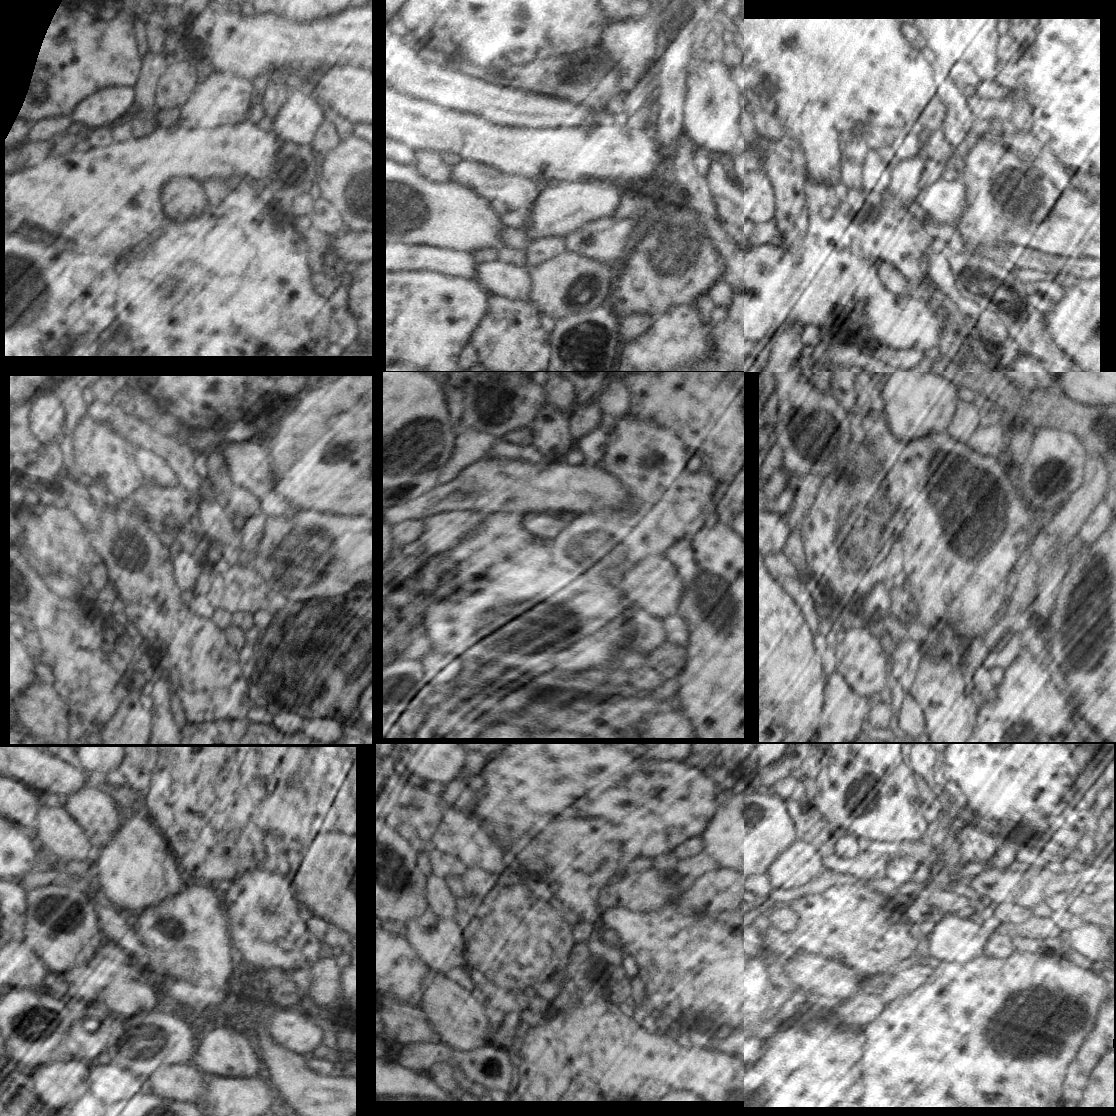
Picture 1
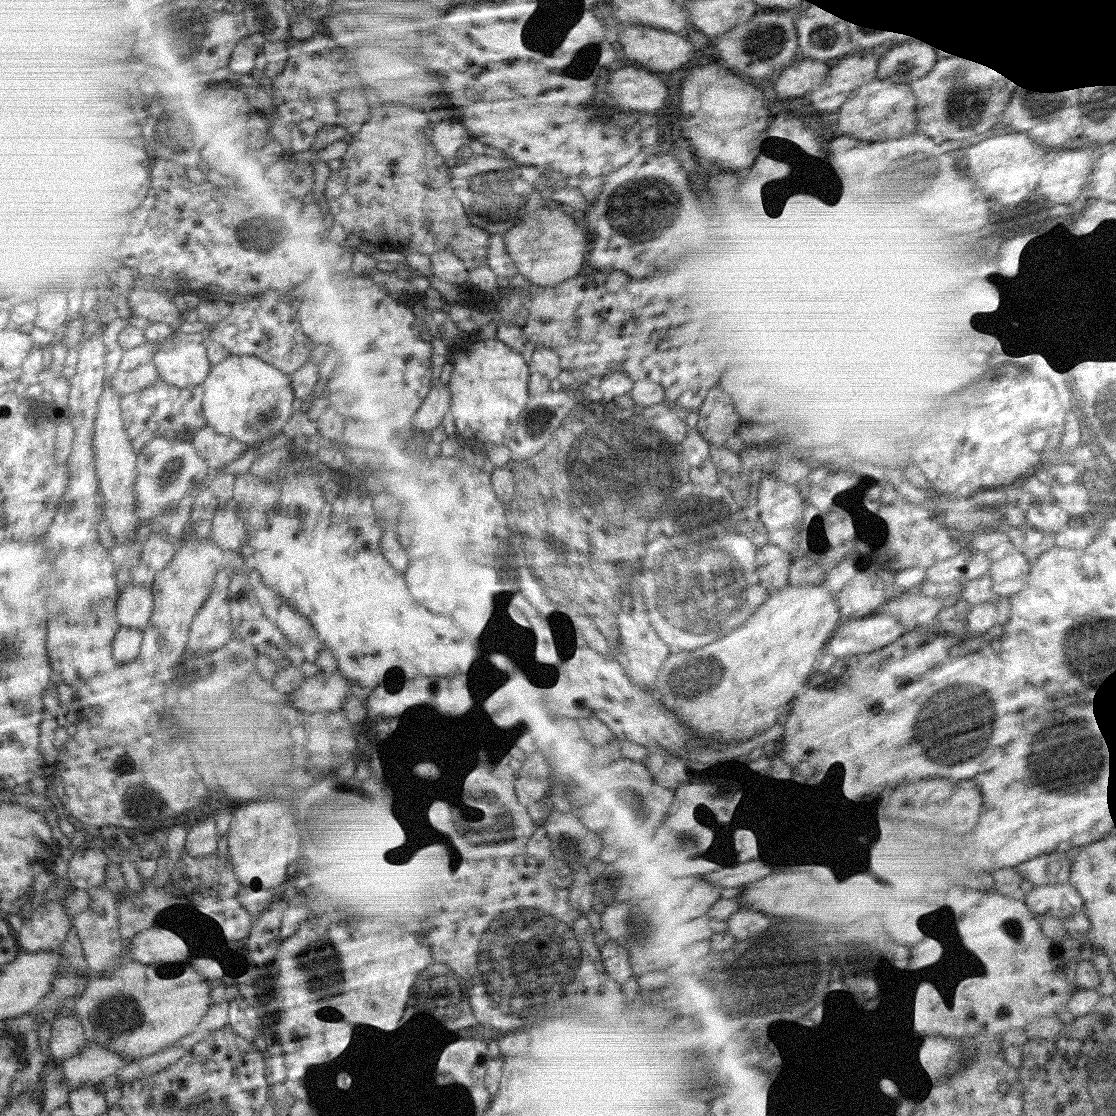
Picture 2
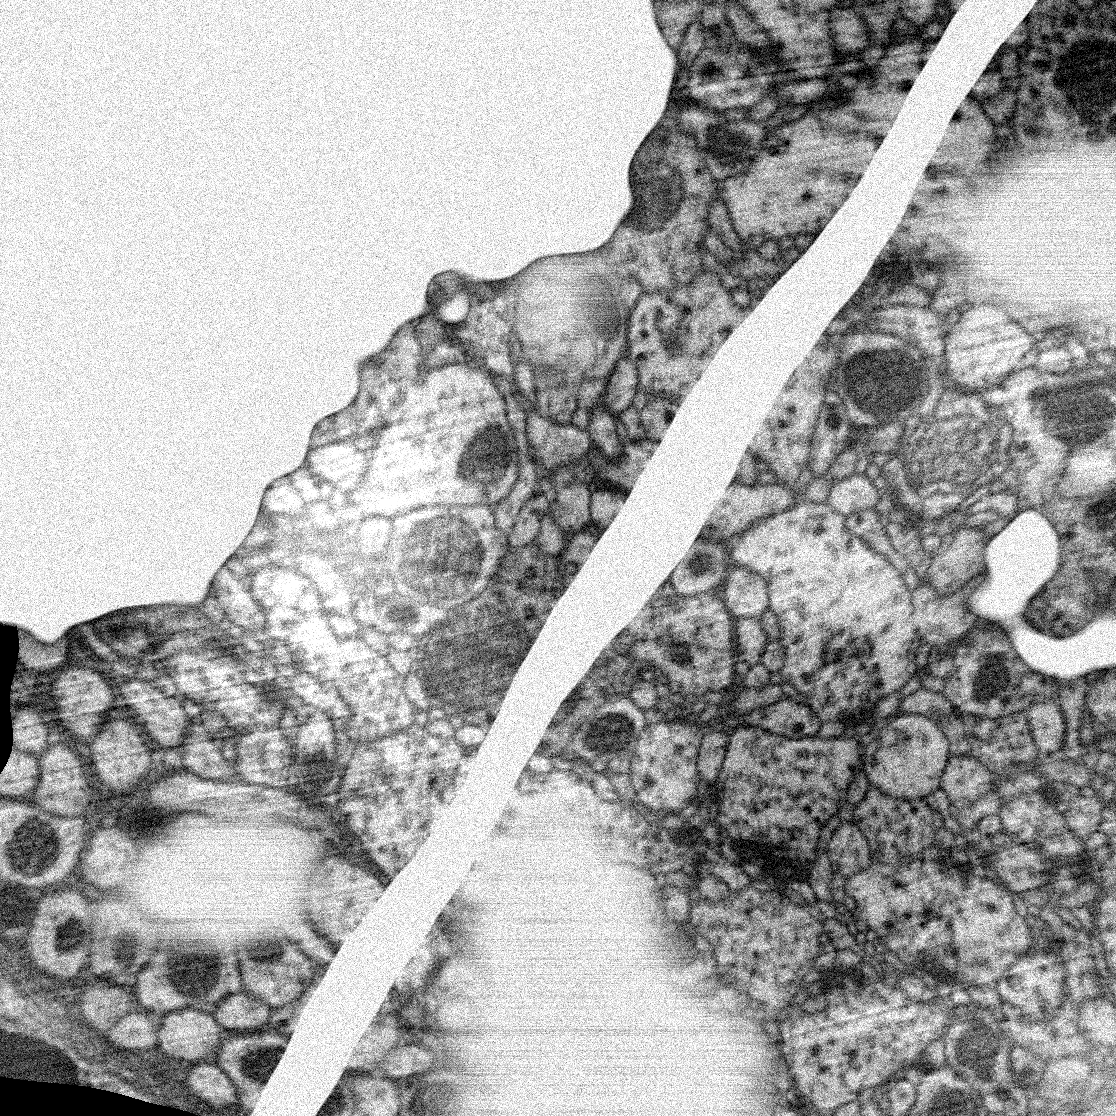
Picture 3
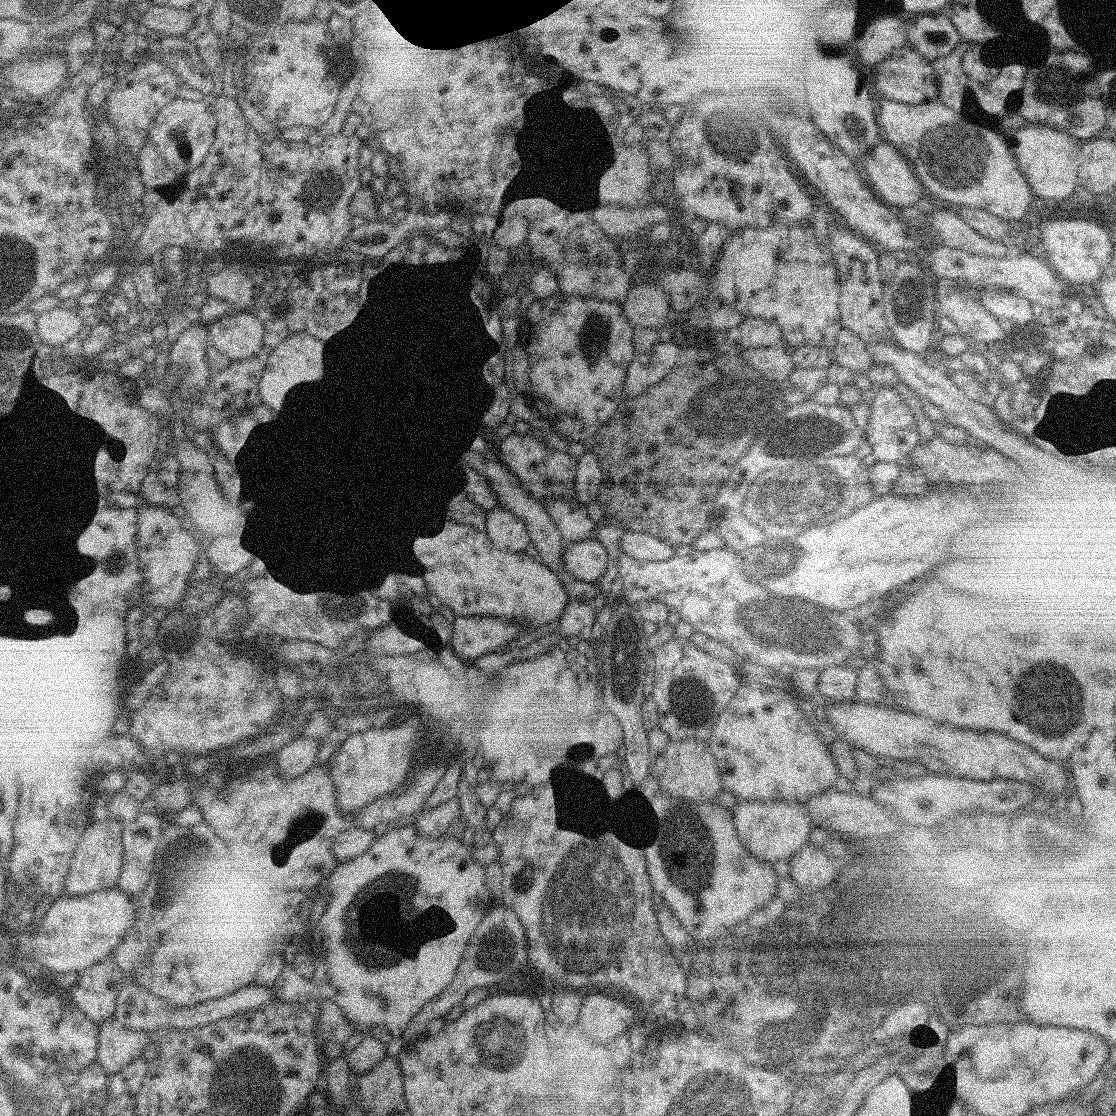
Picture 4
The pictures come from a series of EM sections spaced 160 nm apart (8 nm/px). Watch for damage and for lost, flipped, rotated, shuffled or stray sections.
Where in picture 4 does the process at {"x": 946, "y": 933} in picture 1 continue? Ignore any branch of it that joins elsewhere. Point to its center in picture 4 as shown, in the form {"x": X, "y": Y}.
{"x": 59, "y": 325}

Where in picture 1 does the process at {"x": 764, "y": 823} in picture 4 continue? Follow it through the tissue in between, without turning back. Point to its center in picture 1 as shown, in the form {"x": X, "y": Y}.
{"x": 561, "y": 207}

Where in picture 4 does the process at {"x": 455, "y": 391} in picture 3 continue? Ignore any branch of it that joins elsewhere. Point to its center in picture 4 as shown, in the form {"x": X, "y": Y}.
{"x": 829, "y": 566}

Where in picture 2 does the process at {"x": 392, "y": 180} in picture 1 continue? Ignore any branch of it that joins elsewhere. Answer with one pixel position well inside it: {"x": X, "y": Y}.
{"x": 789, "y": 894}

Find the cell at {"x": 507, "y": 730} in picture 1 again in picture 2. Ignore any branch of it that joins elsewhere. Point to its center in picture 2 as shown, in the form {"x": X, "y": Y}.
{"x": 438, "y": 401}

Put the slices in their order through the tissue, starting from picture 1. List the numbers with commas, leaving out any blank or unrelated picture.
1, 3, 2, 4

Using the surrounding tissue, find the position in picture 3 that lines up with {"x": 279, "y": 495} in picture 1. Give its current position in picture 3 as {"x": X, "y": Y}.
{"x": 406, "y": 486}

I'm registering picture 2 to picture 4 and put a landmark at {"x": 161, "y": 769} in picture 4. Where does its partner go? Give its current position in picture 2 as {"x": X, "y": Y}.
{"x": 100, "y": 821}

